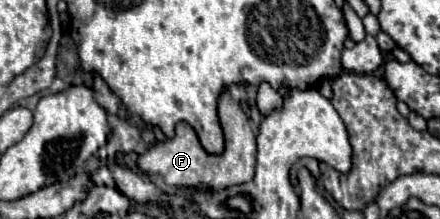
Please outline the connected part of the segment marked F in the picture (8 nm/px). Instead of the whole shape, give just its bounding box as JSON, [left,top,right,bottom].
[137,91,255,189]

